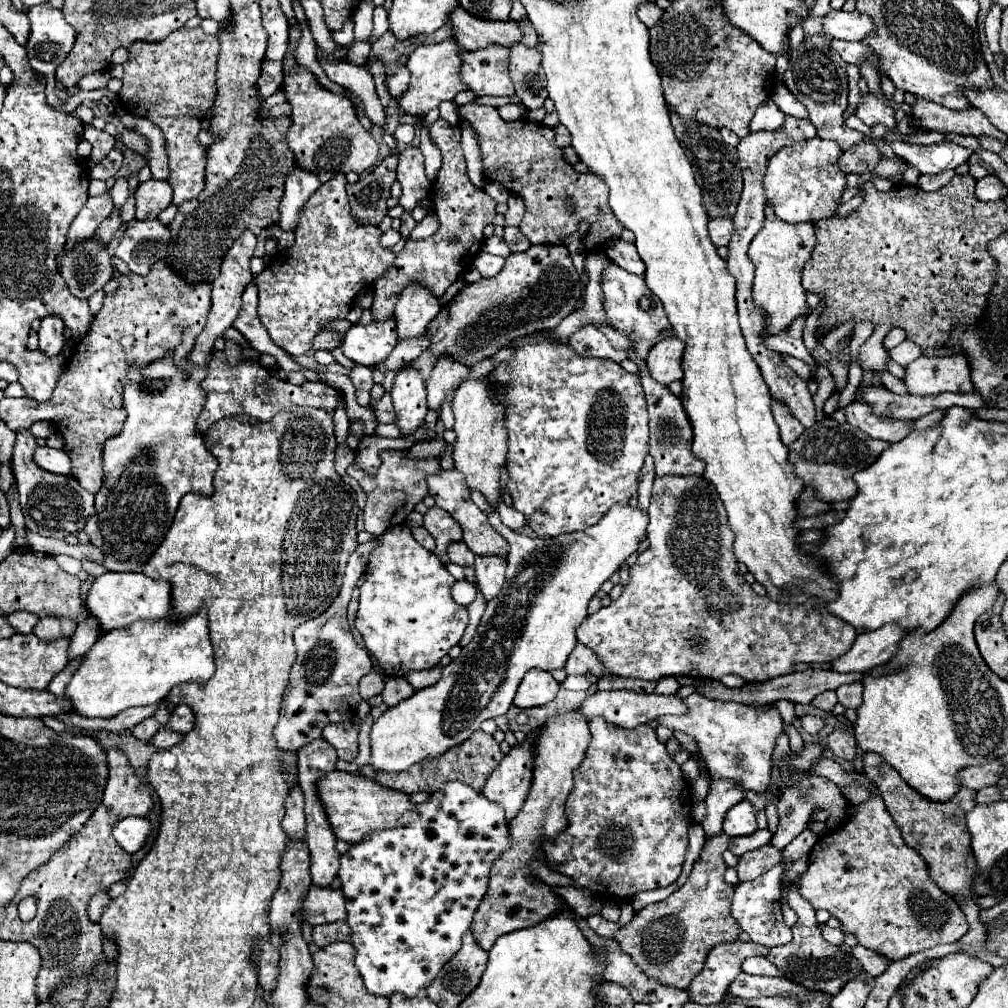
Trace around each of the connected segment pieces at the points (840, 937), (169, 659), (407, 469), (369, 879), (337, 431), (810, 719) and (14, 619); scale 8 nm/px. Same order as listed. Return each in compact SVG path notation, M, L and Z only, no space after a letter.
M824 926L822 928L822 936L824 936L826 942L830 942L834 946L840 946L844 942L844 938L846 938L840 928L830 928L830 926Z
M206 610L190 616L184 622L136 622L126 630L110 630L90 648L82 658L82 664L72 674L72 680L66 686L66 696L72 702L72 710L86 718L112 718L126 708L158 704L174 686L196 680L206 682L214 674L212 644L208 640L208 620Z
M386 450L382 452L382 466L378 468L376 476L366 474L354 466L348 468L348 474L362 486L366 492L366 506L362 510L364 530L370 534L384 534L388 528L402 524L406 516L414 510L414 506L428 494L426 474L436 474L440 470L440 460L426 458L426 460L410 460L400 454L400 450Z
M446 782L446 786L442 786L442 790L432 792L426 802L416 804L414 810L402 814L396 828L372 832L366 838L362 838L360 842L352 844L350 850L340 856L338 878L342 882L342 892L346 898L348 924L352 928L352 946L356 948L356 968L358 968L358 972L364 980L364 986L370 994L390 998L392 994L400 992L402 996L414 998L418 992L424 992L430 986L430 982L434 982L434 978L440 974L442 966L460 950L462 936L470 928L472 916L488 890L490 870L492 870L498 854L502 854L502 850L506 850L506 846L510 846L510 828L508 828L506 816L502 814L502 806L498 806L496 802L490 802L482 792L476 792L472 786L466 786L464 782Z
M342 408L336 410L336 414L332 414L334 418L334 436L338 444L346 444L348 438L348 428L350 428L350 418L346 416L346 412Z
M804 716L804 718L800 718L800 720L802 720L802 728L804 728L808 734L818 734L818 732L822 730L822 726L824 726L822 718L816 718L816 716Z
M14 612L14 614L6 616L6 620L16 630L16 634L32 634L32 630L38 622L38 616L32 612Z

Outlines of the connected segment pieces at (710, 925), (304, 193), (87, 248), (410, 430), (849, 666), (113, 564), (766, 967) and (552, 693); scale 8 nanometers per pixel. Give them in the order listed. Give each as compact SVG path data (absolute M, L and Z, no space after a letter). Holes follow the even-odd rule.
M722 832L720 836L714 836L710 838L706 844L704 844L704 850L698 858L698 862L694 864L686 884L676 890L674 894L670 894L666 900L662 902L656 902L656 904L650 904L646 906L644 910L636 912L634 918L628 922L626 928L622 928L618 934L616 934L616 940L620 944L620 948L630 954L630 958L634 958L634 964L648 976L648 978L658 978L664 986L674 986L674 988L680 988L680 990L686 990L692 982L692 978L702 970L704 966L704 960L708 956L708 952L722 944L722 942L736 942L742 928L738 926L738 922L732 918L730 914L730 906L732 906L732 898L734 898L734 890L736 886L734 884L728 884L724 882L724 870L726 870L726 862L722 858L722 852L726 850L728 846L728 836Z
M294 168L294 172L286 178L286 190L280 202L280 222L278 226L282 230L294 230L298 226L298 218L310 198L320 186L320 180L300 168Z
M90 238L64 256L60 274L64 276L66 286L76 298L88 300L112 278L114 268L110 264L110 258L112 256L108 254L108 250L102 248L94 238Z
M416 370L398 372L390 396L396 414L394 424L400 428L400 432L406 438L414 434L420 424L424 424L424 418L428 414L426 386L422 382L422 376Z
M886 624L878 630L858 634L854 646L840 658L832 660L832 670L850 674L850 672L866 672L874 666L888 662L898 650L898 642L904 638L902 632L894 624Z
M170 356L148 364L146 368L130 368L128 372L130 382L124 386L124 410L128 412L128 418L120 434L110 436L106 440L104 478L102 478L102 488L96 494L96 512L86 520L84 526L90 544L102 550L104 554L102 566L106 570L142 572L148 558L152 558L154 550L160 546L162 538L166 536L166 530L174 520L180 500L186 494L200 494L200 496L214 494L212 478L216 470L216 460L214 456L210 456L210 452L204 446L202 434L198 434L196 430L196 418L204 408L204 392L200 388L204 376L206 376L206 368L192 366L188 360L182 360L178 366L174 366ZM160 378L168 380L166 390L152 392L152 394L142 390L142 380L160 380Z
M764 956L746 958L746 962L742 962L742 972L756 974L756 976L780 976L778 968L774 964L770 964Z
M528 670L526 678L518 686L514 704L518 708L534 708L552 702L558 694L558 682L546 670Z

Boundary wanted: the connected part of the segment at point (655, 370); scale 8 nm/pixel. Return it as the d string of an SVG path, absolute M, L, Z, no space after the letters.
M676 338L674 340L662 340L662 342L652 346L646 364L648 364L650 376L658 384L668 386L668 384L682 378L682 368L680 368L682 350L684 350L684 342L680 342Z

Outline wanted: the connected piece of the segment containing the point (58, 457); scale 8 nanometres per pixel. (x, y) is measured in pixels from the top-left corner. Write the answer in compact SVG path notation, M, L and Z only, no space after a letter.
M38 446L34 450L34 462L52 474L70 474L70 458L62 450Z

